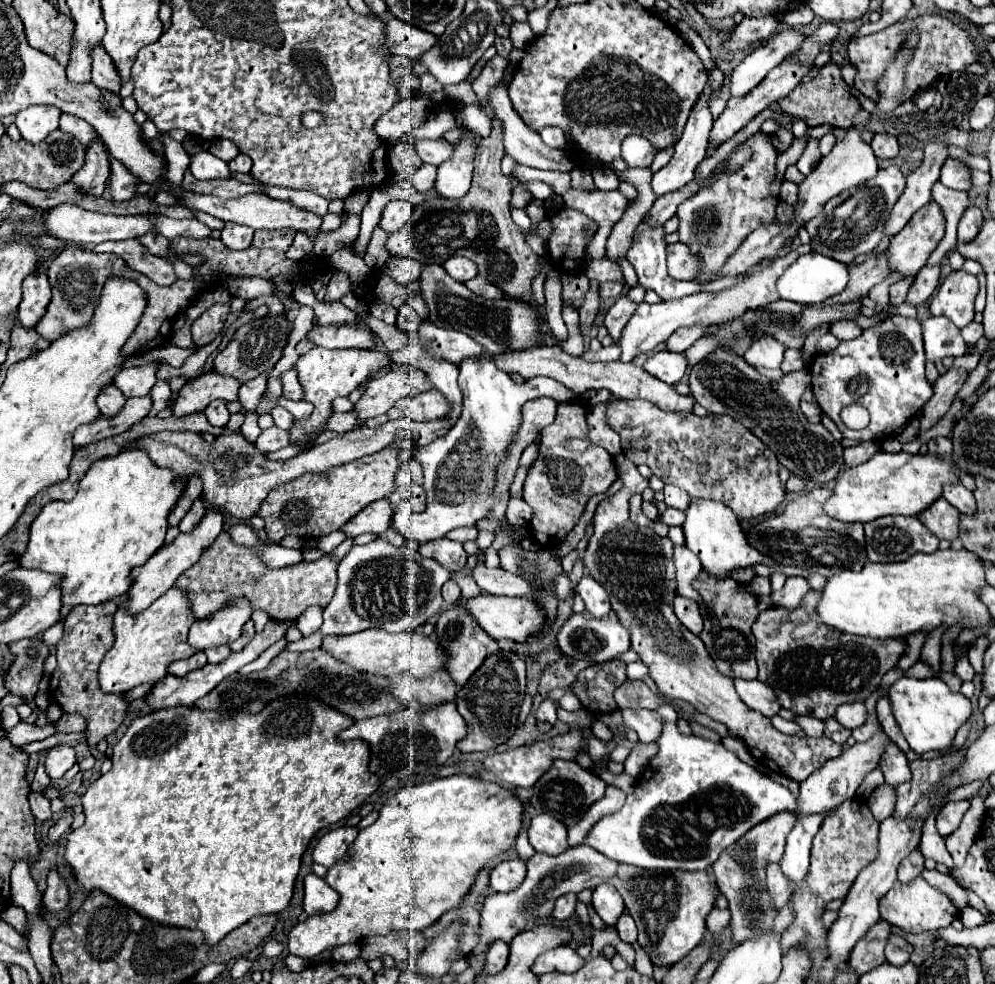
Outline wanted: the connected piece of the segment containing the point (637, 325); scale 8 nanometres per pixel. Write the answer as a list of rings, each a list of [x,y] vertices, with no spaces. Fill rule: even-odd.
[[[790,251],[786,257],[778,257],[774,259],[774,263],[764,269],[754,273],[748,281],[720,291],[720,293],[694,293],[688,297],[682,297],[678,301],[668,301],[668,303],[658,303],[658,305],[648,305],[642,303],[638,305],[636,313],[632,315],[632,319],[628,321],[628,327],[622,329],[622,335],[618,339],[618,347],[620,347],[620,361],[622,363],[630,363],[634,357],[638,357],[640,353],[652,351],[658,343],[666,341],[678,327],[690,327],[692,323],[710,323],[716,325],[724,319],[732,319],[732,315],[740,315],[740,311],[744,311],[744,307],[760,307],[760,305],[768,305],[772,301],[778,299],[776,295],[776,279],[782,275],[782,271],[792,265],[798,259],[796,251]]]

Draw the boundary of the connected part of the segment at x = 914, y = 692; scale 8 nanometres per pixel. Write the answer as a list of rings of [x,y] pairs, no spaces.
[[[902,677],[890,687],[888,699],[892,703],[892,711],[902,735],[910,743],[912,751],[916,751],[918,755],[932,749],[948,749],[958,727],[964,725],[972,715],[970,699],[966,699],[962,693],[952,693],[940,677],[922,681]]]

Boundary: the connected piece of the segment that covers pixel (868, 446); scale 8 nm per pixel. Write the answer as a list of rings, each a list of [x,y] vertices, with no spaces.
[[[862,441],[860,445],[844,451],[844,461],[846,461],[848,467],[856,467],[860,463],[866,463],[876,451],[878,451],[878,447],[876,447],[874,441]]]

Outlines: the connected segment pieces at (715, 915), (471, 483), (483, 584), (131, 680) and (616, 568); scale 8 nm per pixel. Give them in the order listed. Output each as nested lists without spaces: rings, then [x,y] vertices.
[[[714,907],[710,913],[708,913],[708,919],[706,919],[706,927],[714,933],[714,935],[720,935],[722,929],[730,923],[730,911],[728,909],[718,909]]]
[[[486,353],[462,359],[458,369],[458,385],[464,395],[464,411],[460,421],[444,437],[414,449],[414,457],[424,469],[428,507],[421,513],[412,513],[403,501],[394,507],[390,521],[394,531],[416,543],[442,539],[448,531],[474,525],[478,519],[486,517],[492,505],[496,463],[504,459],[504,447],[512,441],[512,435],[520,427],[520,407],[526,401],[536,397],[552,397],[558,403],[576,399],[576,393],[550,377],[534,377],[522,385],[514,383],[506,371],[496,367],[494,359],[488,359]]]
[[[476,565],[472,569],[476,585],[492,595],[508,597],[528,597],[528,583],[520,575],[508,575],[504,569],[488,569],[486,565]]]
[[[170,589],[140,615],[120,615],[120,611],[116,611],[114,645],[104,655],[98,669],[100,689],[104,693],[124,693],[144,683],[160,683],[174,661],[194,655],[192,647],[186,643],[192,623],[194,619],[190,615],[188,599],[184,599],[180,589]]]
[[[624,453],[614,455],[614,465],[624,487],[596,507],[594,535],[584,551],[584,569],[608,591],[612,611],[630,631],[630,647],[650,669],[650,677],[656,681],[660,693],[668,699],[688,701],[700,713],[724,723],[744,739],[760,765],[794,781],[804,781],[822,763],[842,755],[844,745],[838,745],[828,737],[814,739],[776,731],[764,715],[744,707],[732,687],[732,679],[714,669],[702,639],[692,635],[672,611],[672,599],[676,595],[672,541],[650,529],[640,529],[628,519],[628,499],[642,493],[648,487],[648,479],[638,473],[636,465]]]

